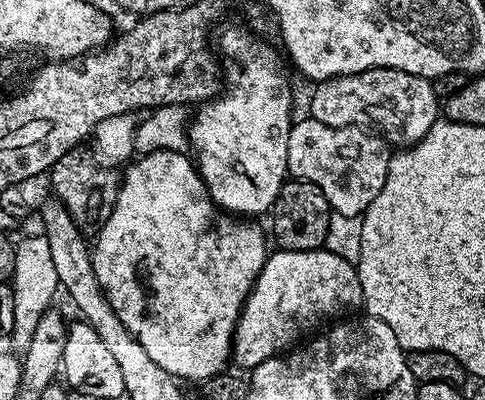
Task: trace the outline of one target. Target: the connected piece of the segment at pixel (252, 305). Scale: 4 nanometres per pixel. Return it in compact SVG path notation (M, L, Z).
M321 247L310 251L275 250L265 258L262 271L248 293L233 333L232 361L252 370L268 358L291 348L300 334L328 317L349 316L364 304L356 266Z

